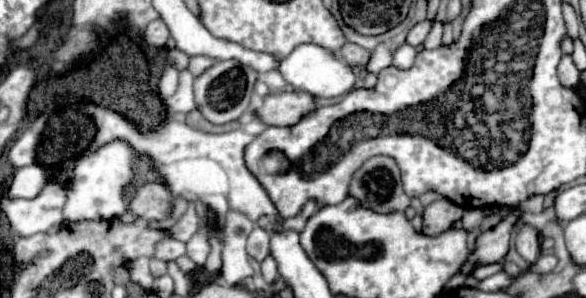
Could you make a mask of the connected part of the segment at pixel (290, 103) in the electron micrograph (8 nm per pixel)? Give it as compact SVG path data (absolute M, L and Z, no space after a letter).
M278 92L264 98L258 116L270 126L292 126L310 110L316 110L314 96L306 92Z

